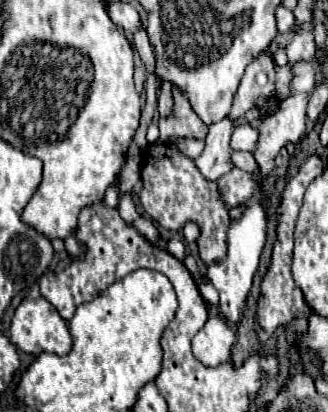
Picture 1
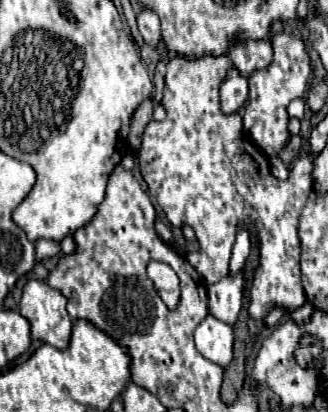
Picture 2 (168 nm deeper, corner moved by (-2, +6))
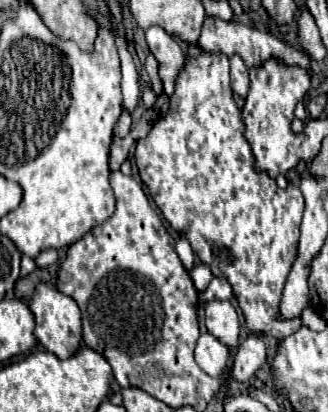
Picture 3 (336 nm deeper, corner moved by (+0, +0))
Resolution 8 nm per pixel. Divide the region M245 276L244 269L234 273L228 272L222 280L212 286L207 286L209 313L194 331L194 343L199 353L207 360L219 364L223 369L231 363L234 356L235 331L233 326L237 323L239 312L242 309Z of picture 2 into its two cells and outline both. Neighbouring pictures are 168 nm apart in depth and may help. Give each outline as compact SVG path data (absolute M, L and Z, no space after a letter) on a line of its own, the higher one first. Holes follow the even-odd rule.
M244 269L227 273L222 280L207 286L208 310L215 318L234 326L243 304L243 287L245 285Z
M207 313L207 317L198 324L194 331L194 343L199 353L207 360L219 364L225 369L234 356L234 339L235 331L233 326L225 324L225 322L215 318L215 316Z

